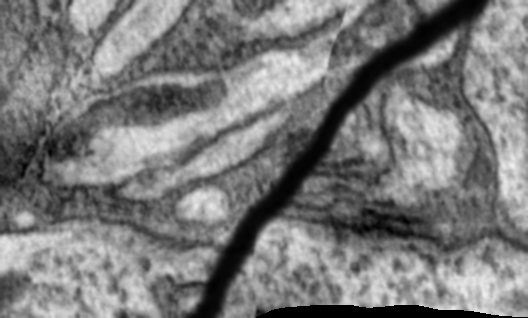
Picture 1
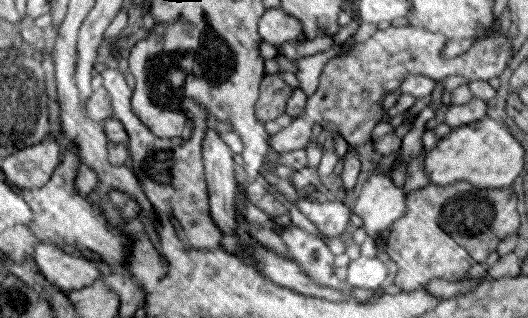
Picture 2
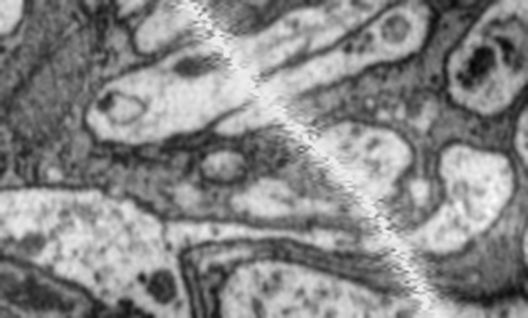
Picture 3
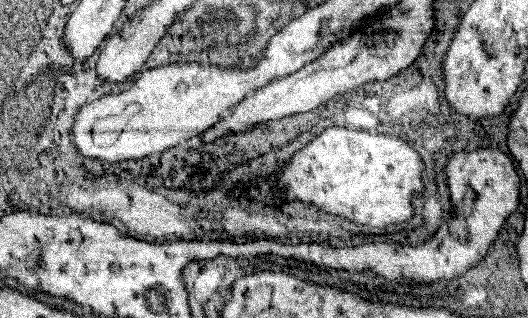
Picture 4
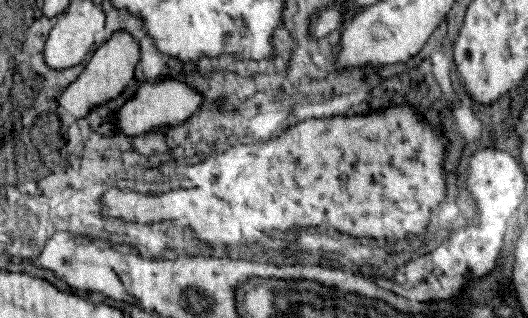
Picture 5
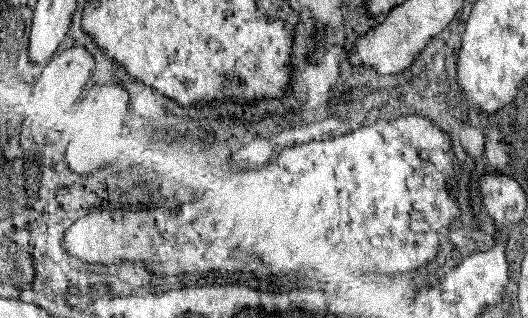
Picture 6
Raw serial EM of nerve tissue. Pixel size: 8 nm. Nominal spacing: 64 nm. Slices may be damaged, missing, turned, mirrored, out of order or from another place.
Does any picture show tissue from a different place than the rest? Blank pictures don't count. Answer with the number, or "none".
2

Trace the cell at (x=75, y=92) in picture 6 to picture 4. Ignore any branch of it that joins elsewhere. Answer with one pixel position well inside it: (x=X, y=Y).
(x=98, y=11)

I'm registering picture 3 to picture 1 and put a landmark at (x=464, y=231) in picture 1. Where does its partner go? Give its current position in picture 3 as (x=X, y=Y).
(x=492, y=271)

